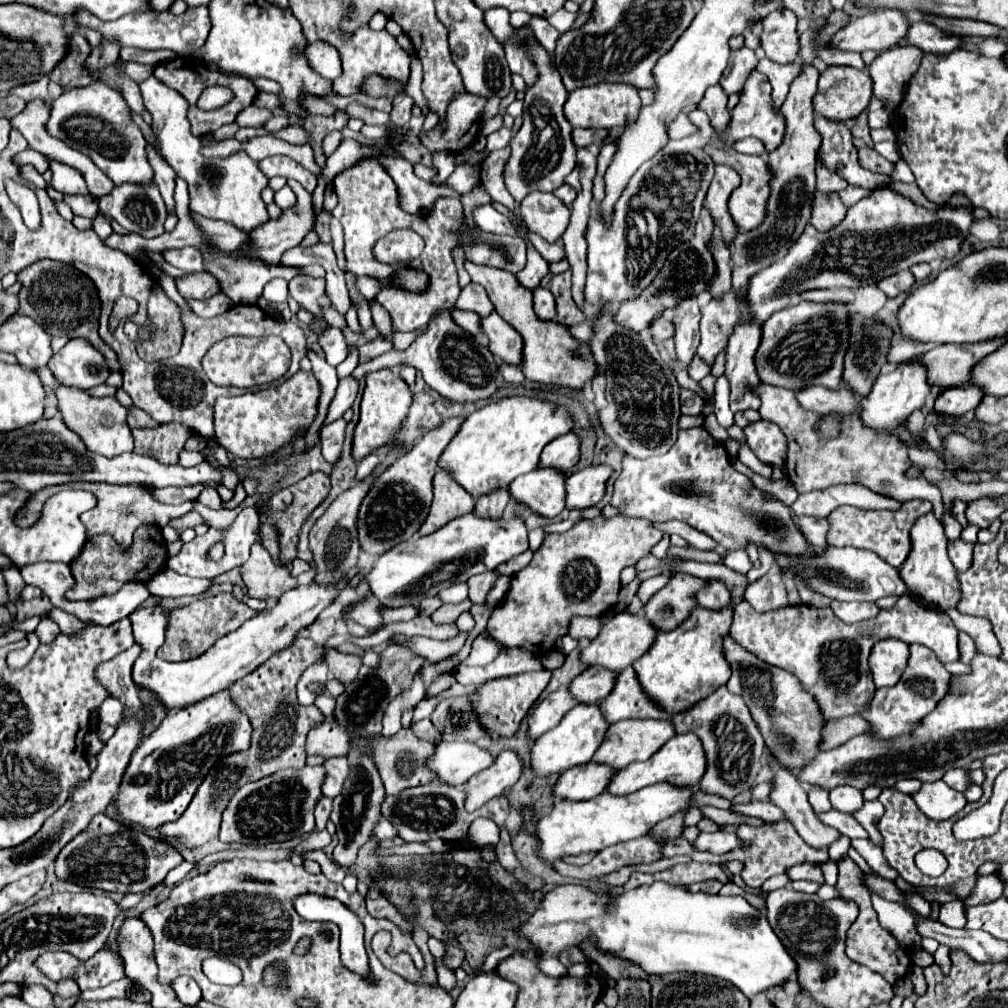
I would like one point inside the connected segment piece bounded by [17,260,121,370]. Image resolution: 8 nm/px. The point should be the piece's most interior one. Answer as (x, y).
(62, 300)

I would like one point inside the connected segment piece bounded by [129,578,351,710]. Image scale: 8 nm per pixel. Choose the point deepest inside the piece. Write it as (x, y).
(232, 657)

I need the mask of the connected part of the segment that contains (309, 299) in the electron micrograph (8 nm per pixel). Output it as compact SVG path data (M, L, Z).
M297 276L289 282L289 294L299 302L299 306L303 306L309 314L313 314L315 322L311 324L311 330L317 335L320 334L328 326L328 323L323 320L321 306L317 302L325 294L325 280Z

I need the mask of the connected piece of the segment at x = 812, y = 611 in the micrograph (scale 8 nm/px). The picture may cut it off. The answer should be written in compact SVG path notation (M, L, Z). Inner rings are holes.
M909 594L901 596L893 608L881 610L875 618L857 624L845 624L831 608L799 604L783 608L781 612L759 614L741 600L741 604L737 604L731 636L759 660L797 676L805 690L821 702L821 710L829 720L863 712L869 706L875 686L865 686L865 664L873 644L879 640L895 638L907 644L921 644L933 650L943 664L959 662L957 628L951 618L937 608L917 602Z

